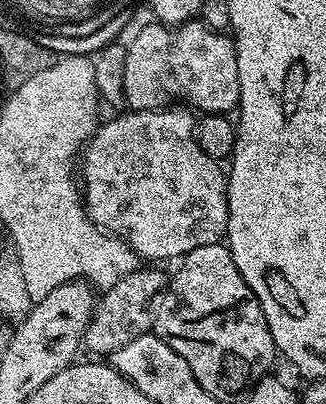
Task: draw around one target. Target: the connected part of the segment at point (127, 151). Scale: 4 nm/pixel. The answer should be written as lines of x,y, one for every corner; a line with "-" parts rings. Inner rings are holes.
162,106
153,112
135,112
133,110
123,111
115,120
110,120
101,125
94,135
86,141
80,153
80,191
84,197
86,214
98,225
112,236
117,236
129,246
137,256
146,262
162,262
158,260
174,260
186,256
192,250
200,246
223,243
226,234
226,223
228,222
228,202
226,201
227,173
219,161
214,160
198,145
196,135
196,116
186,106

